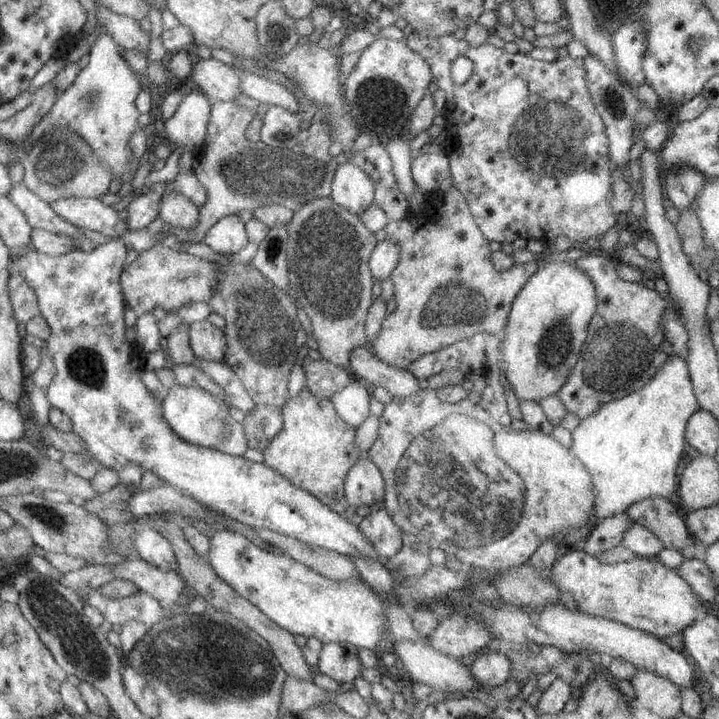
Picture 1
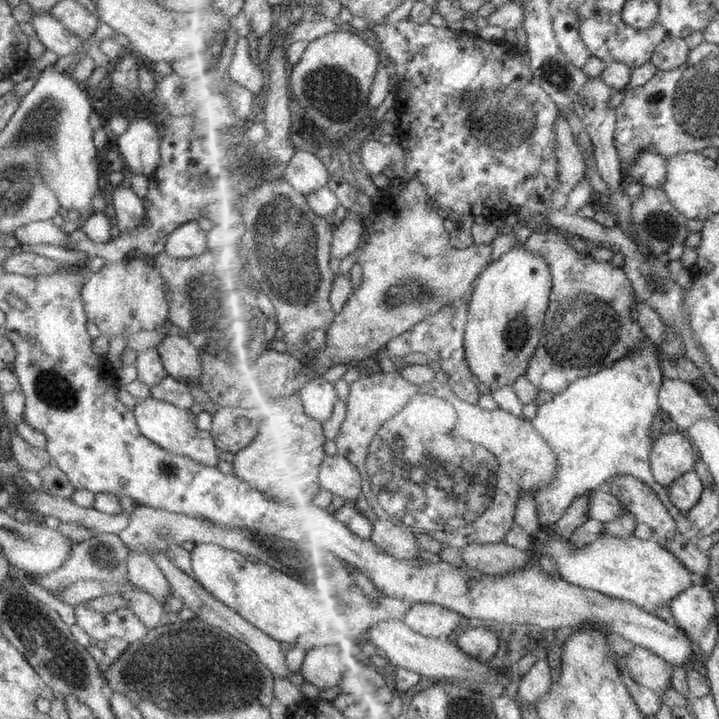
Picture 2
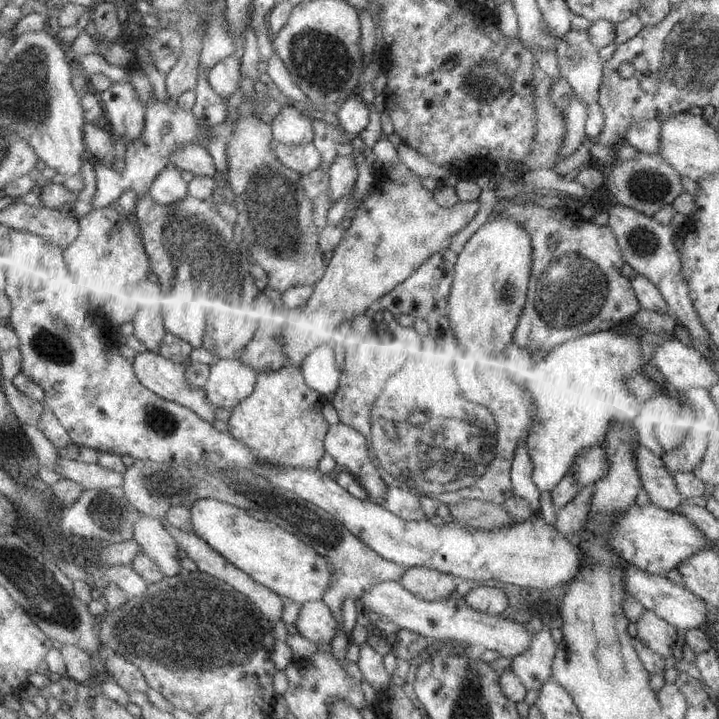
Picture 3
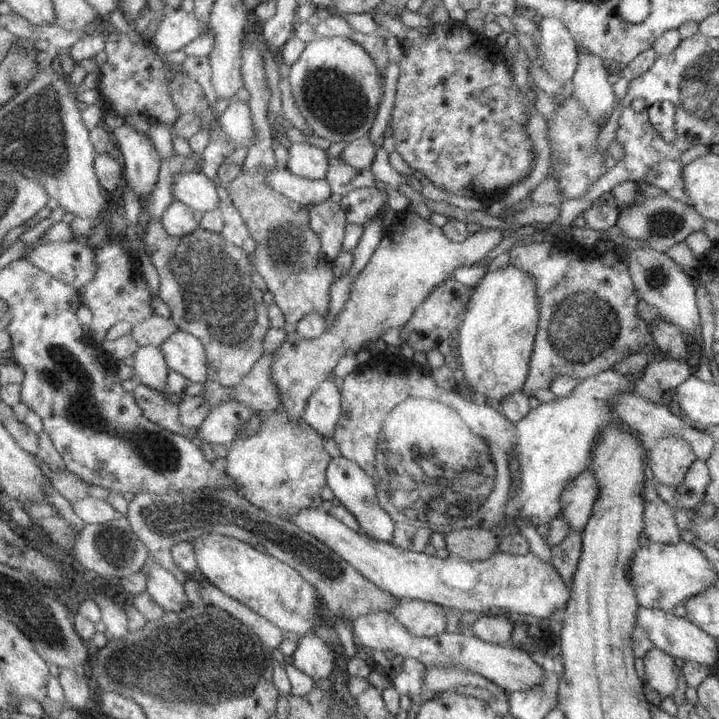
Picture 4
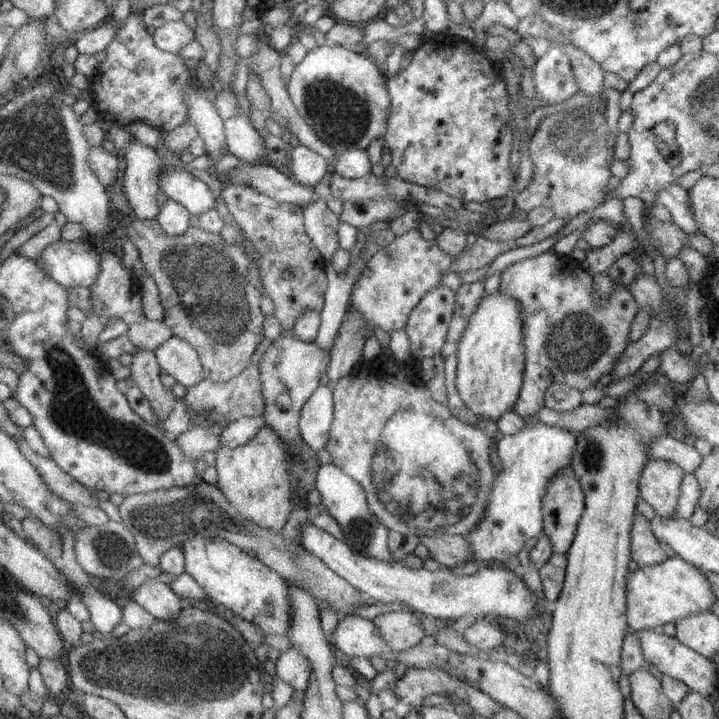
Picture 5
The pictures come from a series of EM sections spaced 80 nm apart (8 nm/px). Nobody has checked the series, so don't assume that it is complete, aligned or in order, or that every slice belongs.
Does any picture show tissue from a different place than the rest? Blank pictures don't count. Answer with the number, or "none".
none

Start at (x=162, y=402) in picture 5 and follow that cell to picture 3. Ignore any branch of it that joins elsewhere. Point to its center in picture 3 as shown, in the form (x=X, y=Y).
(x=150, y=327)

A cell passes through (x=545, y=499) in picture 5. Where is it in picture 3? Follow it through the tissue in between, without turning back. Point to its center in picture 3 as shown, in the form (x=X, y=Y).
(x=590, y=465)

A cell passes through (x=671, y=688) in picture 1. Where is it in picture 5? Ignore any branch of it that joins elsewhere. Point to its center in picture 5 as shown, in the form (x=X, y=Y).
(x=646, y=694)

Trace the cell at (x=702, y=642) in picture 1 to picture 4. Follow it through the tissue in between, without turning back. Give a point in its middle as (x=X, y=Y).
(x=712, y=611)

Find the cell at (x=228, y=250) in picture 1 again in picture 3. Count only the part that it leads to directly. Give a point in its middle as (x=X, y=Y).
(x=170, y=188)

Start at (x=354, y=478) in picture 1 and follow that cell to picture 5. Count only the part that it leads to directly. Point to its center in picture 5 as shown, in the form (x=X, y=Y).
(x=345, y=500)

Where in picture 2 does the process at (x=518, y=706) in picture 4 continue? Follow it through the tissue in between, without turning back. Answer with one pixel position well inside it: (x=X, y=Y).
(x=535, y=684)

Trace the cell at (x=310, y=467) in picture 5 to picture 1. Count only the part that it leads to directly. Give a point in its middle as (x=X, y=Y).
(x=318, y=450)

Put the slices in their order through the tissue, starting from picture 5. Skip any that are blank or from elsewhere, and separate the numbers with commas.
5, 4, 3, 2, 1

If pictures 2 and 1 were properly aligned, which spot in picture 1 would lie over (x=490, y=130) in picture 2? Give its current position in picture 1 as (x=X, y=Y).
(x=538, y=154)

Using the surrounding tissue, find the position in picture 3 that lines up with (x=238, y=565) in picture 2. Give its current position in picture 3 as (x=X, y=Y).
(x=237, y=515)

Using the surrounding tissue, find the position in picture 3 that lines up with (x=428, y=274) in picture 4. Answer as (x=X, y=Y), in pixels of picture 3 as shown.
(x=416, y=240)

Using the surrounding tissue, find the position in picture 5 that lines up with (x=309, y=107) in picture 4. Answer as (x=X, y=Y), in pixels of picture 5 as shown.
(x=309, y=111)

